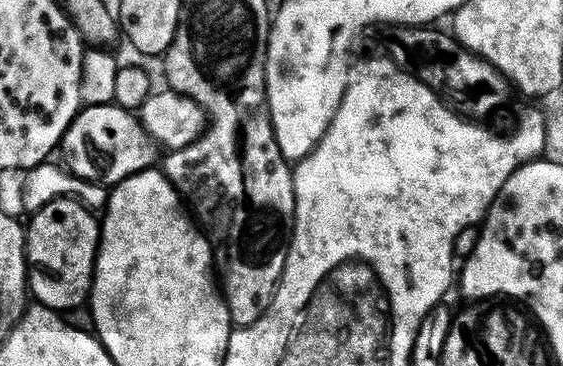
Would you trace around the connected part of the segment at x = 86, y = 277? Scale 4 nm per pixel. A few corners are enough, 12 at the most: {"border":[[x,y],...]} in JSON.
{"border":[[79,198],[30,217],[31,292],[67,314],[90,301],[101,224]]}

